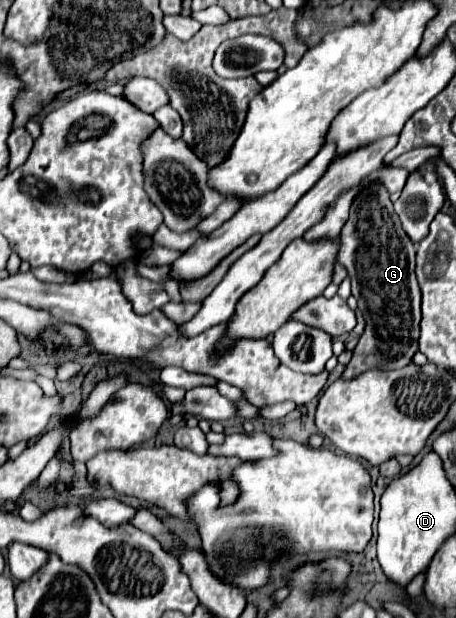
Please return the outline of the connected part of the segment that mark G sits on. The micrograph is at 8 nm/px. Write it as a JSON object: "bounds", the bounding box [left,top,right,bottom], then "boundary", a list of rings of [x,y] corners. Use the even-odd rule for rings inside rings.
{"bounds":[337,186,421,380],"boundary":[[[367,186],[367,190],[363,190],[363,194],[351,204],[349,220],[339,236],[337,262],[347,268],[353,296],[359,298],[359,310],[367,322],[341,378],[351,380],[373,368],[395,370],[411,364],[419,348],[421,322],[421,292],[415,280],[415,248],[401,228],[389,192],[383,190],[383,186]]]}

